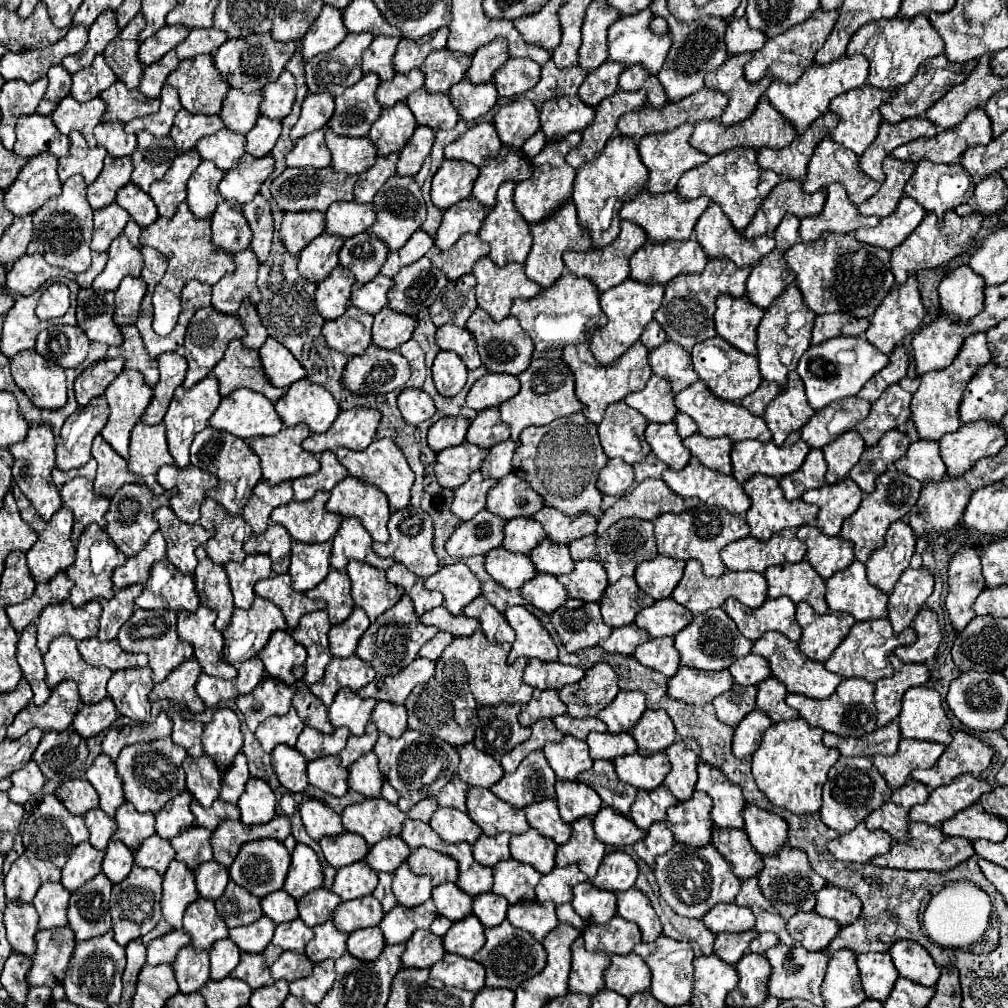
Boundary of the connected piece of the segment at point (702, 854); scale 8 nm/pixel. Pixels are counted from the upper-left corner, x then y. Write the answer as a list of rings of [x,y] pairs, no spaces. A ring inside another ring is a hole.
[[[675,843],[667,853],[657,857],[653,871],[659,883],[659,893],[667,905],[677,915],[689,919],[701,919],[717,903],[733,903],[741,889],[741,881],[733,875],[731,865],[711,843],[705,847],[687,847],[683,843]]]

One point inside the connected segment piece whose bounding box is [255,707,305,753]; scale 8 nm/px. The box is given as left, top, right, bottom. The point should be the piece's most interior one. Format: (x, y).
(285, 729)

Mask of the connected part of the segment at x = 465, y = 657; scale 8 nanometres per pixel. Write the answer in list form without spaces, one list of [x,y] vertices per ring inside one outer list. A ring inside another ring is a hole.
[[[477,629],[469,637],[455,637],[449,647],[445,647],[443,655],[437,661],[435,679],[447,687],[447,691],[455,695],[473,693],[479,705],[499,705],[499,703],[527,703],[531,699],[533,687],[523,683],[523,669],[527,665],[525,657],[517,657],[511,665],[507,663],[507,655],[511,651],[509,643],[491,643]]]

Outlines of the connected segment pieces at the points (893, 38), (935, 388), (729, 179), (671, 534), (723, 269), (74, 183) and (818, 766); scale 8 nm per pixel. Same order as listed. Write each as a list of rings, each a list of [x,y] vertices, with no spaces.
[[[927,15],[913,17],[911,21],[903,21],[903,17],[893,19],[879,19],[863,25],[853,39],[847,45],[847,55],[861,53],[869,59],[869,77],[867,83],[879,89],[895,89],[903,83],[907,83],[919,69],[919,65],[929,59],[943,53],[943,39],[935,29],[931,29],[931,23]]]
[[[977,333],[973,337],[969,337],[959,355],[955,357],[955,361],[947,367],[947,369],[939,369],[939,371],[931,371],[925,373],[921,377],[919,389],[913,395],[911,401],[911,411],[913,411],[913,421],[919,433],[919,439],[931,439],[931,441],[939,441],[945,433],[957,431],[961,421],[959,421],[959,403],[961,403],[961,395],[963,389],[967,387],[969,379],[973,377],[973,373],[977,371],[977,367],[985,365],[991,359],[989,349],[987,349],[987,339],[985,333]]]
[[[737,147],[737,149],[723,151],[715,157],[711,157],[701,167],[695,167],[695,169],[683,173],[683,177],[677,183],[677,191],[687,199],[697,199],[699,195],[707,193],[707,197],[711,197],[711,201],[721,205],[725,215],[731,219],[733,227],[739,233],[743,233],[745,227],[749,225],[749,221],[753,219],[755,211],[761,207],[761,201],[769,195],[769,191],[779,181],[781,179],[775,171],[767,171],[757,165],[757,151],[755,149]]]
[[[699,503],[697,507],[683,511],[679,515],[675,515],[675,513],[661,515],[655,521],[655,537],[657,537],[659,553],[673,557],[673,559],[681,559],[681,561],[697,559],[697,561],[701,561],[703,571],[709,577],[721,577],[725,573],[725,565],[719,557],[719,551],[725,545],[729,545],[737,539],[743,539],[747,535],[749,535],[749,527],[745,525],[743,517],[739,517],[737,513],[729,513],[723,507],[709,507],[705,503]]]
[[[709,259],[705,269],[697,275],[693,273],[679,273],[679,277],[671,279],[665,287],[665,297],[661,307],[655,313],[655,321],[663,327],[667,337],[679,345],[683,345],[687,351],[691,351],[693,345],[699,341],[715,337],[715,299],[721,293],[727,293],[731,297],[743,297],[747,289],[747,277],[749,267],[731,267],[729,259]]]
[[[75,175],[63,183],[63,193],[53,197],[39,211],[33,213],[35,233],[27,249],[27,255],[43,255],[45,261],[53,267],[63,267],[71,273],[83,273],[91,267],[91,231],[93,231],[93,209],[85,197],[87,183],[83,177]]]
[[[781,721],[771,725],[759,749],[753,753],[753,777],[759,791],[775,805],[791,813],[817,813],[821,809],[821,789],[829,769],[839,759],[839,751],[823,745],[823,729],[809,727],[807,721]]]

